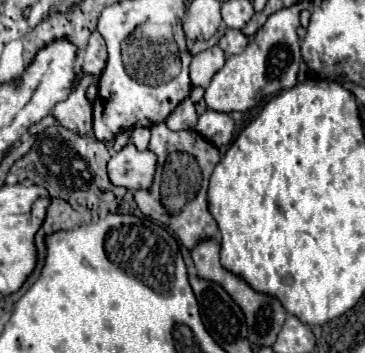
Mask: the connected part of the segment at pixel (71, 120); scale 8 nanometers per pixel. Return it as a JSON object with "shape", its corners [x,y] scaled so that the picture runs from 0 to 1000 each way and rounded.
{"shape":[[[230,215],[230,238],[219,238],[219,249],[208,249],[208,261],[197,261],[197,272],[186,272],[186,283],[164,289],[148,300],[142,329],[153,334],[153,346],[208,380],[247,380],[252,374],[252,300],[230,272],[230,249],[241,238],[263,238],[268,221],[263,215]]]}

